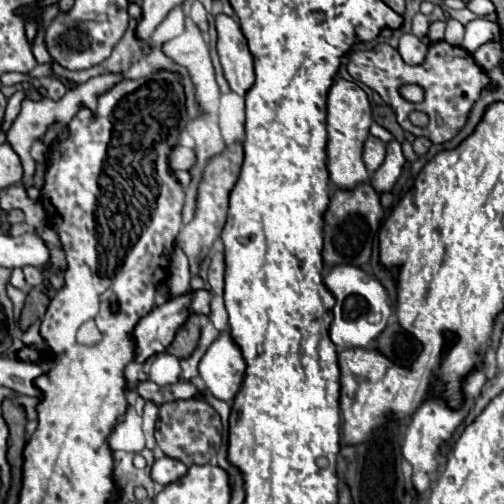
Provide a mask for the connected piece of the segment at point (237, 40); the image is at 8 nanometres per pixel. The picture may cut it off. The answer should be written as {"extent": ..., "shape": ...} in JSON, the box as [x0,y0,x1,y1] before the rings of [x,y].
{"extent":[216,14,254,96],"shape":[[[226,14],[216,16],[216,32],[218,32],[218,56],[224,68],[224,76],[230,88],[244,96],[254,82],[254,62],[248,50],[246,38],[240,30],[240,24]]]}

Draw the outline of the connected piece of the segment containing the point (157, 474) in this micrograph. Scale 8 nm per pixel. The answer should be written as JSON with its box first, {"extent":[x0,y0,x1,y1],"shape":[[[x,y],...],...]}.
{"extent":[152,456,188,486],"shape":[[[160,456],[152,466],[152,480],[166,486],[166,484],[182,478],[186,472],[188,472],[186,464],[178,462],[178,460],[172,460],[168,456]]]}

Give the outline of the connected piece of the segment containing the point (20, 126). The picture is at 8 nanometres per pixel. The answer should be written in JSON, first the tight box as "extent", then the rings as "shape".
{"extent":[8,74,126,184],"shape":[[[100,74],[100,76],[94,76],[90,78],[88,82],[84,84],[78,84],[74,88],[68,88],[68,92],[56,102],[56,100],[50,100],[50,98],[44,98],[40,102],[32,102],[32,100],[24,100],[22,102],[22,110],[16,118],[16,122],[12,124],[12,128],[8,130],[8,142],[12,144],[14,152],[20,156],[20,162],[22,162],[22,168],[24,168],[24,174],[28,174],[28,178],[22,178],[22,184],[26,184],[28,180],[32,180],[34,176],[34,170],[36,170],[36,162],[32,160],[30,156],[30,146],[36,138],[40,138],[48,126],[56,124],[56,122],[62,122],[62,124],[68,124],[74,114],[80,110],[80,106],[88,106],[90,110],[96,108],[96,98],[100,94],[104,94],[104,90],[110,90],[116,82],[120,82],[122,78],[126,78],[124,74]]]}

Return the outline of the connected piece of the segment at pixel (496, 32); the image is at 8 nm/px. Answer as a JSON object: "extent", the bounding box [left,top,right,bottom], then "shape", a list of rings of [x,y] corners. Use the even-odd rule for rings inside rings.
{"extent":[462,18,500,54],"shape":[[[476,18],[466,24],[466,36],[462,42],[462,48],[474,54],[482,44],[500,40],[500,28],[496,22],[486,20],[486,18]]]}

